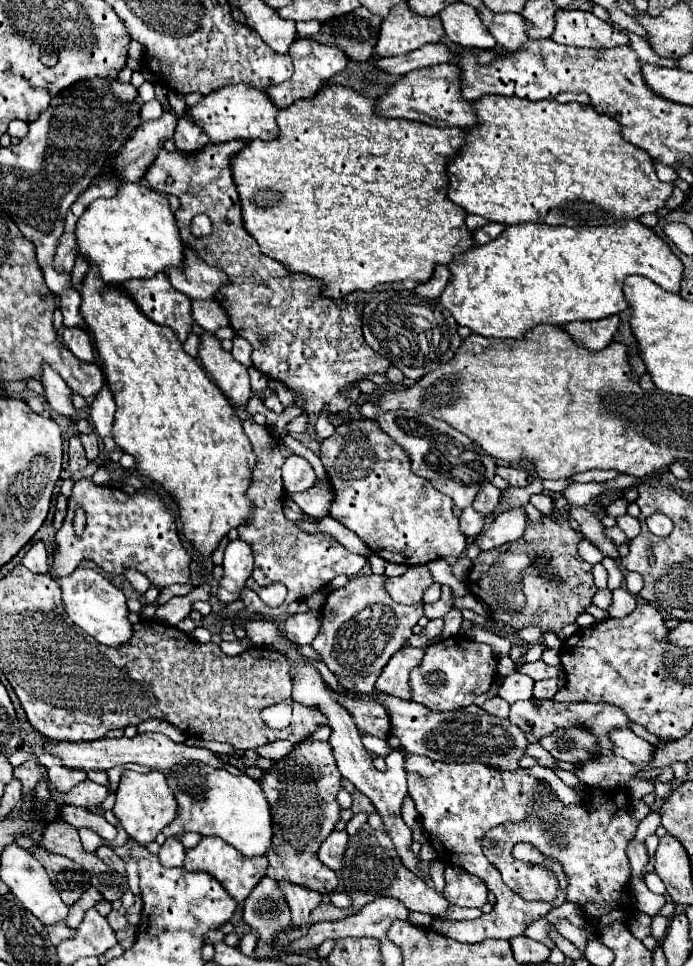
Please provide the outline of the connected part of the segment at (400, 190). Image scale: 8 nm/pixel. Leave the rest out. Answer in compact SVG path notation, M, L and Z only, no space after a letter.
M325 86L315 98L301 98L299 102L293 102L289 108L283 108L277 112L277 126L279 136L271 142L253 140L235 158L231 160L231 172L233 182L239 192L241 200L241 214L245 222L245 230L257 240L261 252L273 260L279 260L289 274L305 274L315 280L323 282L323 296L325 298L343 298L345 294L353 290L373 290L377 284L387 282L403 282L403 280L415 280L415 282L427 282L431 278L431 272L435 264L449 264L457 254L463 254L473 248L473 238L469 228L465 226L465 210L453 204L445 196L447 186L447 162L455 158L455 154L465 144L463 128L437 128L413 120L393 120L383 118L373 112L375 100L361 98L359 94L353 94L353 90L347 90L343 86Z

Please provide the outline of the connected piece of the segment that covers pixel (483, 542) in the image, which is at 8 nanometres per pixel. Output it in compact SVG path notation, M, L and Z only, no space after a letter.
M515 508L515 510L503 512L495 522L491 522L475 538L475 542L477 542L479 550L491 550L491 548L497 548L501 544L513 542L519 536L523 536L525 522L527 522L527 516L525 516L525 510L523 508Z

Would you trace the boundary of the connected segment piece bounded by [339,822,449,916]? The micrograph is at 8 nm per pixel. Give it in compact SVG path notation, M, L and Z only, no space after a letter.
M367 822L359 828L357 834L349 836L347 850L343 854L343 866L341 866L341 878L345 880L345 892L351 896L351 908L345 910L345 914L355 914L359 912L365 904L373 902L379 896L391 896L397 898L405 904L407 910L411 912L427 912L431 916L443 914L449 906L445 896L433 888L429 888L423 880L419 880L413 872L409 872L403 864L401 858L395 852L395 846L391 838L381 832L371 828Z

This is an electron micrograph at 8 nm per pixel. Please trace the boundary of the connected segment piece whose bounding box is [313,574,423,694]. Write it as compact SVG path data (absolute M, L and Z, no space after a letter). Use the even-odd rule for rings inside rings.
M357 576L351 578L343 588L329 594L323 608L323 624L313 640L313 648L323 656L327 668L339 676L345 690L355 694L371 694L375 682L389 662L389 658L405 646L407 638L413 634L413 626L423 616L423 604L403 606L391 600L383 588L385 576ZM361 610L369 612L367 620L355 620Z

